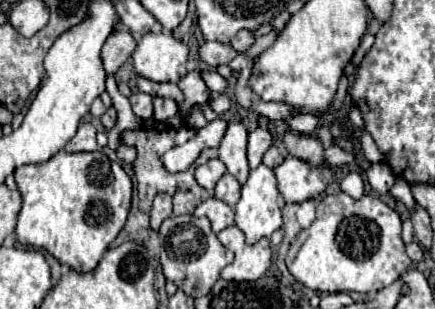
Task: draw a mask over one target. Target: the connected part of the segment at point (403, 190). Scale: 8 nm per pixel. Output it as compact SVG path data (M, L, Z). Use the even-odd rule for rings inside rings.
M397 178L395 184L393 184L393 188L389 190L389 194L395 196L397 200L401 200L401 202L407 206L409 212L415 210L415 204L417 204L417 202L415 202L415 198L413 198L413 194L411 194L411 186L409 186L405 180Z

